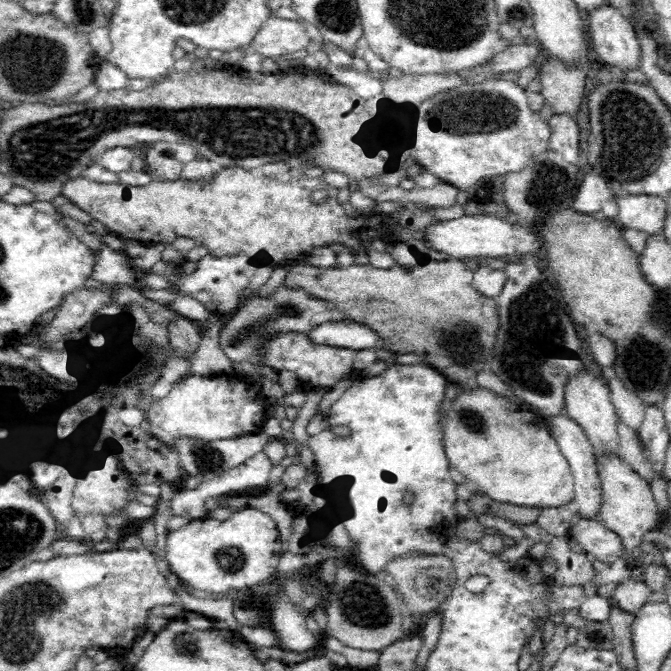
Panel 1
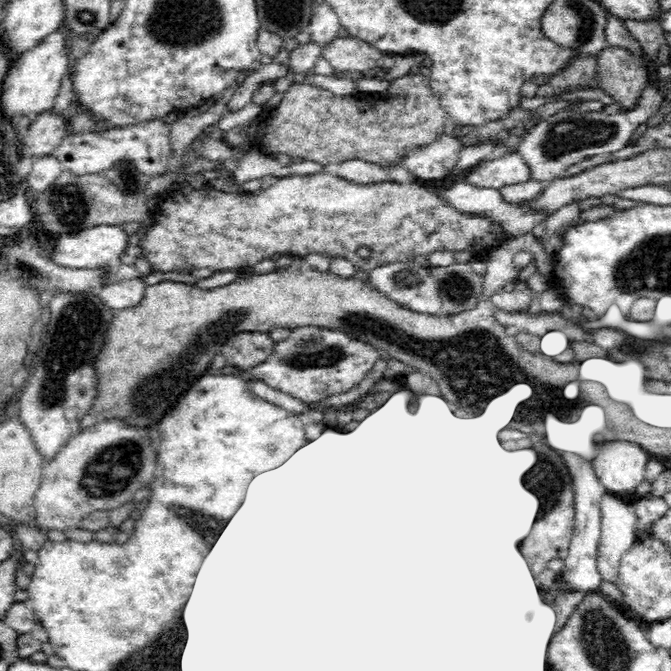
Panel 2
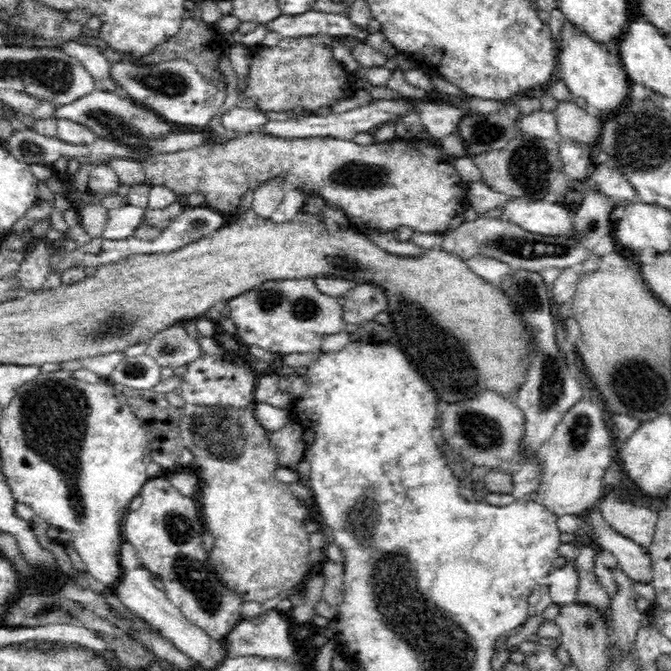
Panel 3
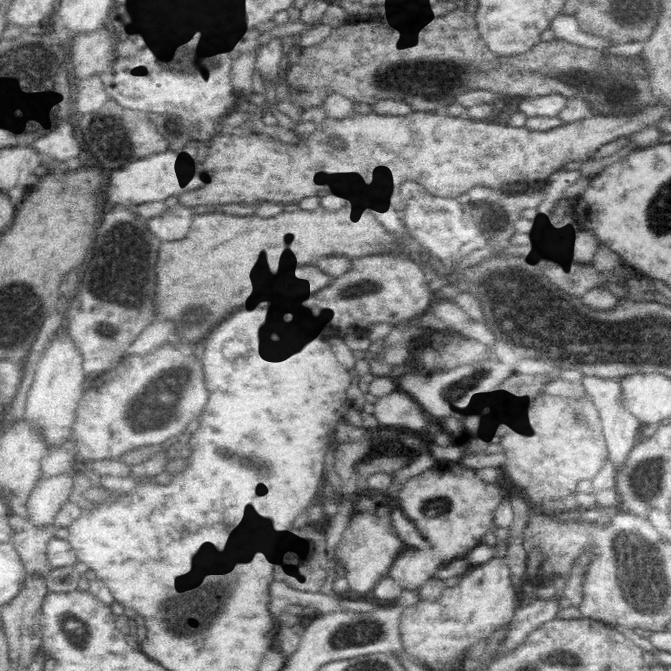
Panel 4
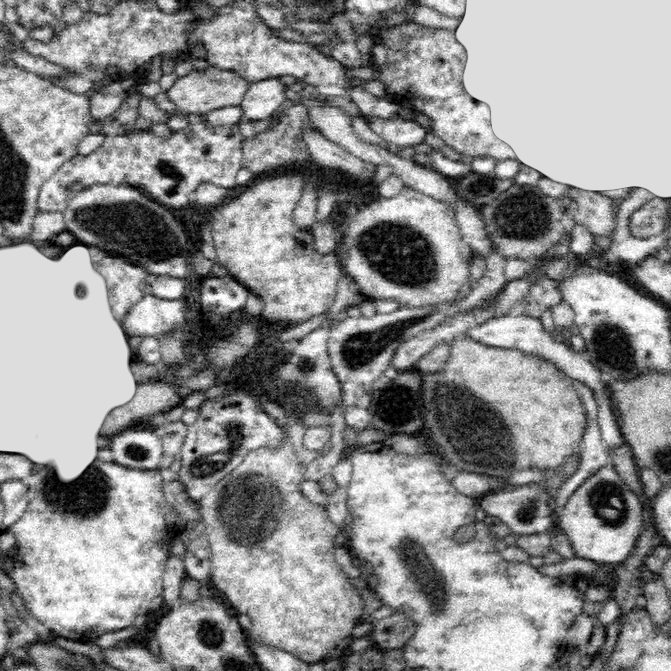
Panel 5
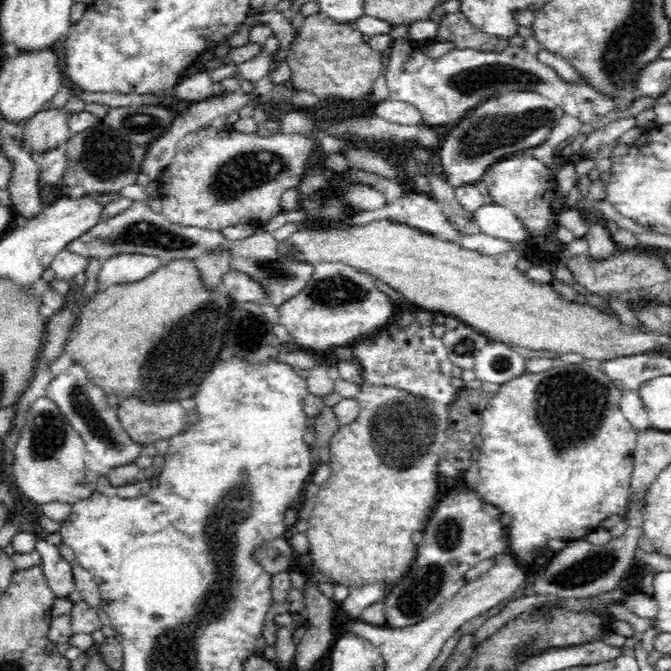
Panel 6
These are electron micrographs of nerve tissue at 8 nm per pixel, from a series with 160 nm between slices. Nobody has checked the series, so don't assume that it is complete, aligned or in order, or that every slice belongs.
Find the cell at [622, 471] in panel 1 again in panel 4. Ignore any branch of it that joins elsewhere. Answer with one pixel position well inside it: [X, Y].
[16, 457]

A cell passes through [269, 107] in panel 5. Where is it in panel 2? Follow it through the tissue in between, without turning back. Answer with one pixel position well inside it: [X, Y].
[324, 26]

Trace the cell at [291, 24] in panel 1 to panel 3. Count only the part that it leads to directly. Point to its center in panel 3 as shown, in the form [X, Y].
[260, 6]

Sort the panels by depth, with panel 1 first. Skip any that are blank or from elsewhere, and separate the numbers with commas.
1, 4, 2, 3, 6, 5

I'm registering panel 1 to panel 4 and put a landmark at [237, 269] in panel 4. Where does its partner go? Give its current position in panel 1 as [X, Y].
[424, 324]

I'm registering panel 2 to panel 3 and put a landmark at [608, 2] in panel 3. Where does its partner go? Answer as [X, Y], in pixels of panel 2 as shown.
[7, 32]

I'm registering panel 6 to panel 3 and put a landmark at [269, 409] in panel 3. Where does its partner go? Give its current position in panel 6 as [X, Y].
[357, 405]

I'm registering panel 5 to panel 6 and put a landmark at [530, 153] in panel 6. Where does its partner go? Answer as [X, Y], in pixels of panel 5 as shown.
[95, 249]

